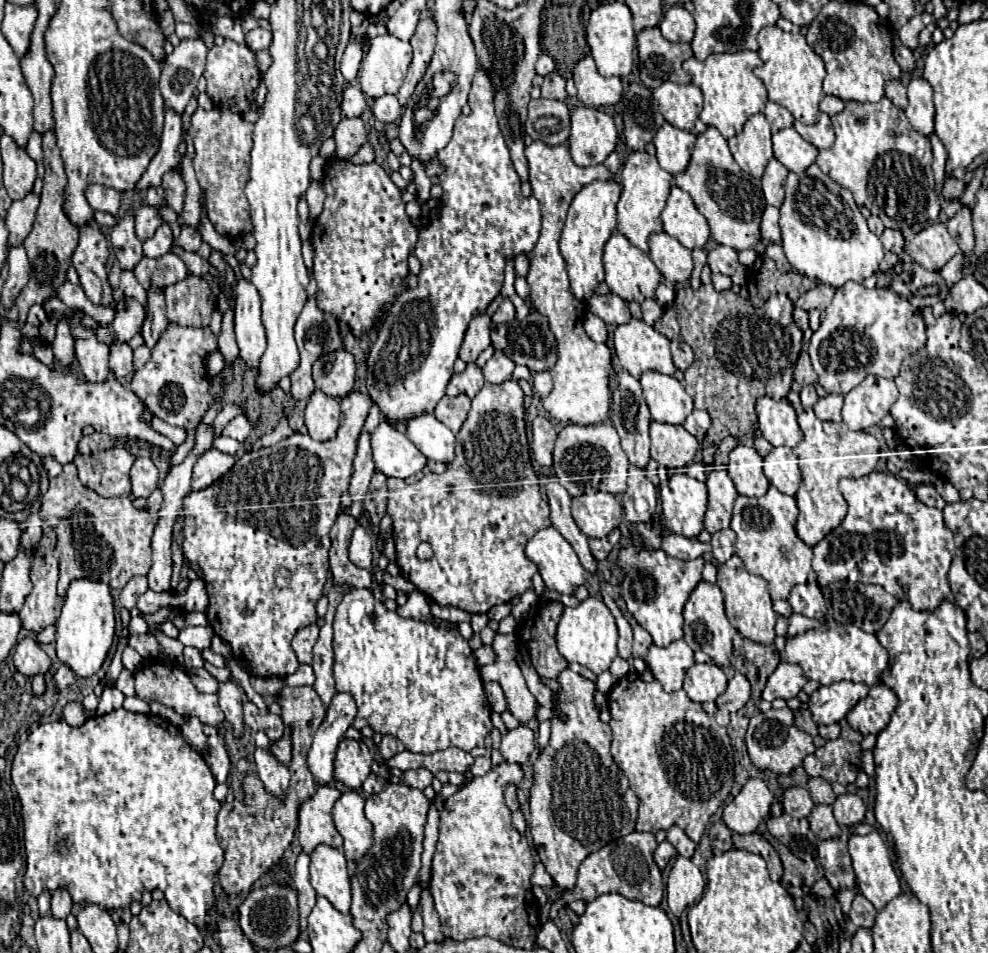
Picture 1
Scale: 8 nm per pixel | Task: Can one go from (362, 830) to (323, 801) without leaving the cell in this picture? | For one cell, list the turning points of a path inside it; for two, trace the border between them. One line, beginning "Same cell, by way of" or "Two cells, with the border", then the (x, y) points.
Two cells, with the border (342, 849), (343, 837), (335, 828), (335, 823), (332, 819), (332, 809), (335, 802), (342, 796), (343, 789)

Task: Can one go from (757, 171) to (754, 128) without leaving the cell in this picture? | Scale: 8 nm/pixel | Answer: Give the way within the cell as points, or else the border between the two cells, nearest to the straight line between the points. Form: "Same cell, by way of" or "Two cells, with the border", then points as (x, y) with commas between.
Same cell, by way of (752, 150)

